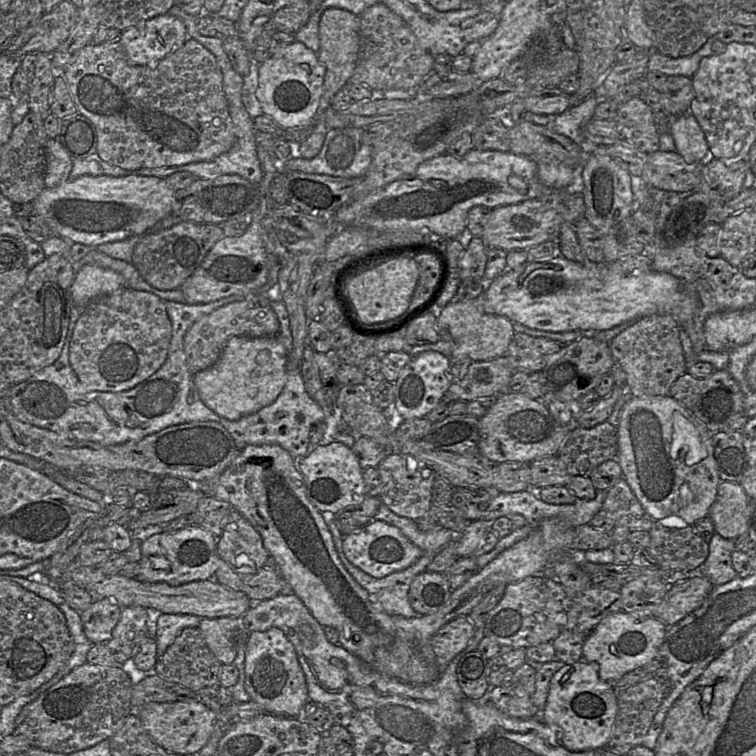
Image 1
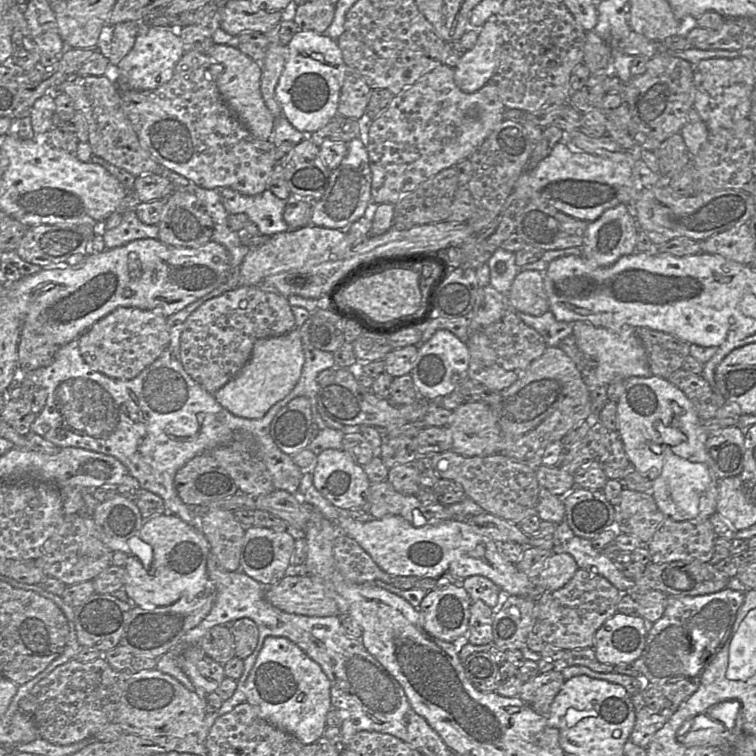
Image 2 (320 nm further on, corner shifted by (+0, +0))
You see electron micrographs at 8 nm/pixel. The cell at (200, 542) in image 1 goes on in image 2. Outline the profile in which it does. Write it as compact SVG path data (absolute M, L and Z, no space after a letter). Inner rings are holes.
M164 513L144 520L139 537L152 547L152 562L144 567L134 555L124 565L123 589L137 606L168 606L179 600L192 600L210 589L207 573L209 543L202 532L194 529L179 517Z

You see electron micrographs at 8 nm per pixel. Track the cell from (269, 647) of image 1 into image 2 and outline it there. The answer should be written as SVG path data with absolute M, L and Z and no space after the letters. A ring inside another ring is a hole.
M266 637L263 642L263 646L256 658L256 661L249 672L247 680L245 682L245 695L246 701L249 703L255 712L265 721L276 727L277 729L293 735L303 744L316 743L320 738L323 737L324 731L327 727L326 716L329 710L332 708L331 705L331 694L330 694L330 681L327 675L324 673L322 668L313 661L304 651L302 651L295 643L285 637Z

